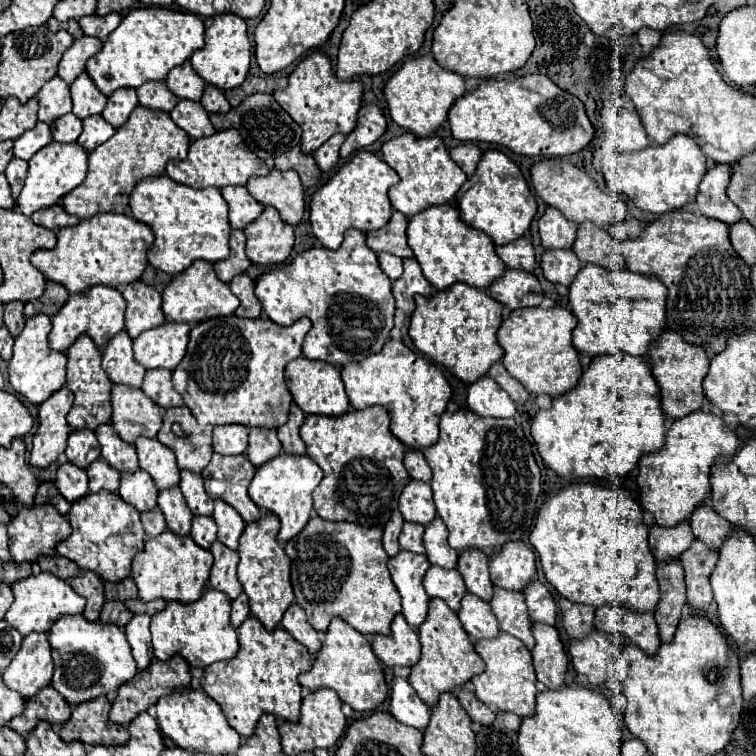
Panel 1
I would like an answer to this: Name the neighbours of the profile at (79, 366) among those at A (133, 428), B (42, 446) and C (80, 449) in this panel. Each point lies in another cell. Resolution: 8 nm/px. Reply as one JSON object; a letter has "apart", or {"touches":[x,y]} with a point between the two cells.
{"A":{"touches":[110,402]},"B":{"touches":[71,405]},"C":{"touches":[83,428]}}

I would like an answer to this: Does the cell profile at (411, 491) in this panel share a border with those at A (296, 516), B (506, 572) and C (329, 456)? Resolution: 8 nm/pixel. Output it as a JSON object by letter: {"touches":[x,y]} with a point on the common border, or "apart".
{"A":"apart","B":"apart","C":{"touches":[401,492]}}

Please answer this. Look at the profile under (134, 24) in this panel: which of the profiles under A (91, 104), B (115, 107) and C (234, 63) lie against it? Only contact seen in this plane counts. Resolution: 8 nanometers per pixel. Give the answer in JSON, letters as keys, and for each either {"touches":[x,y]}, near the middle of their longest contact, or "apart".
{"A":{"touches":[95,84]},"B":{"touches":[121,87]},"C":{"touches":[203,42]}}

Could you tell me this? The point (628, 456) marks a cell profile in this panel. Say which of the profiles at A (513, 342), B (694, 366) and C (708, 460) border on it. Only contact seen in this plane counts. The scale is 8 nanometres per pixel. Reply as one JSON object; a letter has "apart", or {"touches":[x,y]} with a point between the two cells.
{"A":{"touches":[571,388]},"B":{"touches":[657,385]},"C":{"touches":[652,451]}}

